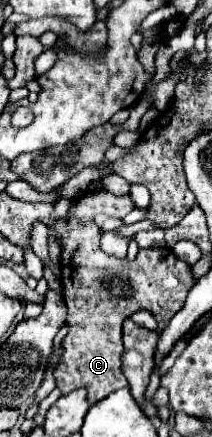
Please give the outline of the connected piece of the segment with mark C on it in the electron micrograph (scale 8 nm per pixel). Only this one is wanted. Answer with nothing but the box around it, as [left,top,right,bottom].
[54,189,196,405]

